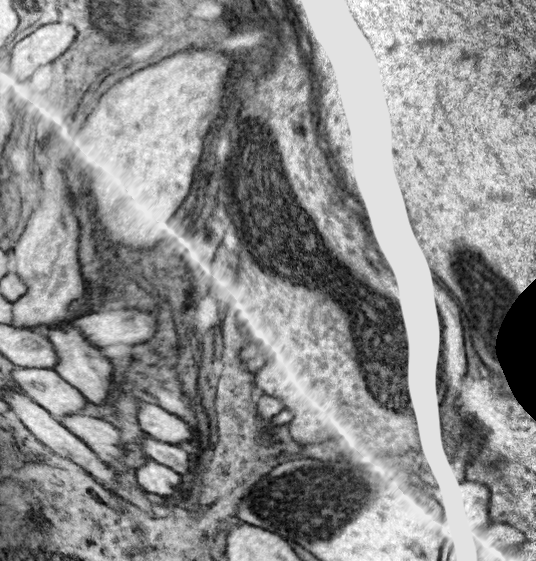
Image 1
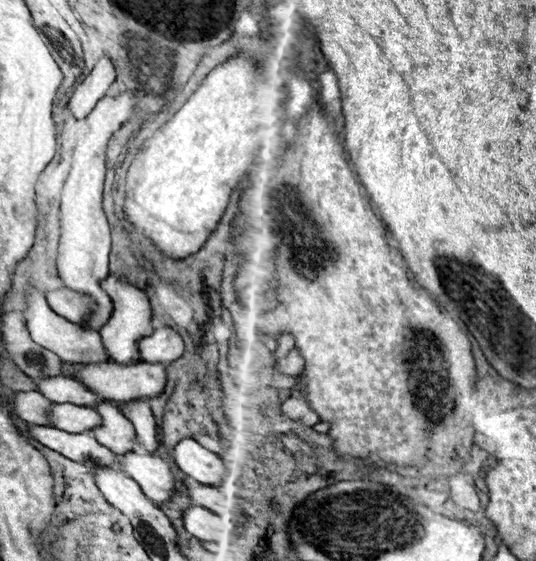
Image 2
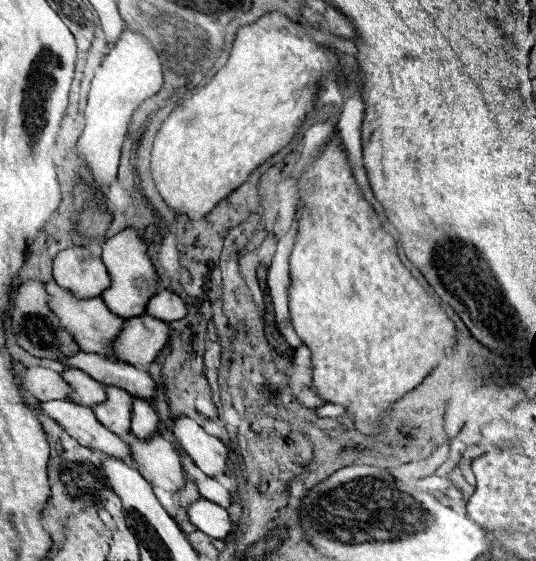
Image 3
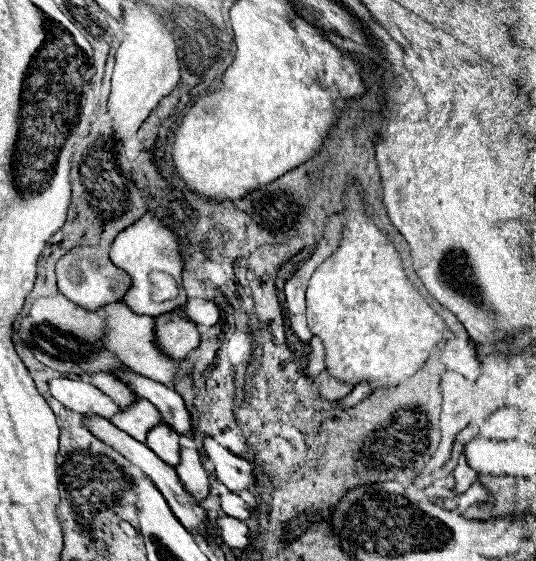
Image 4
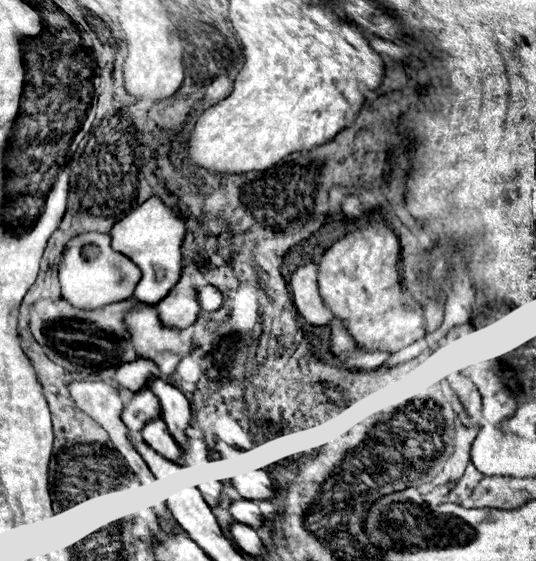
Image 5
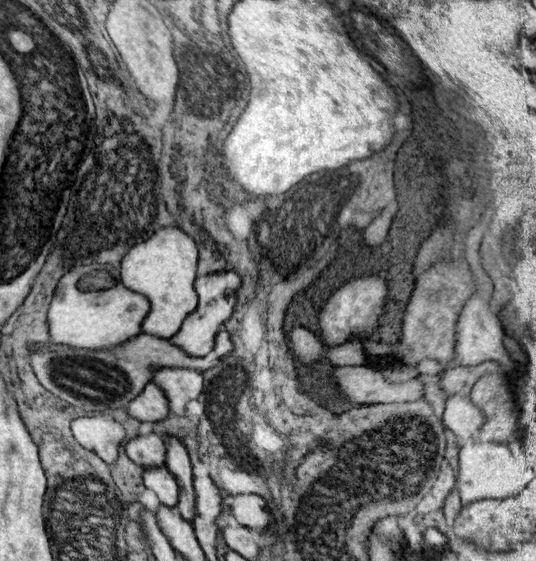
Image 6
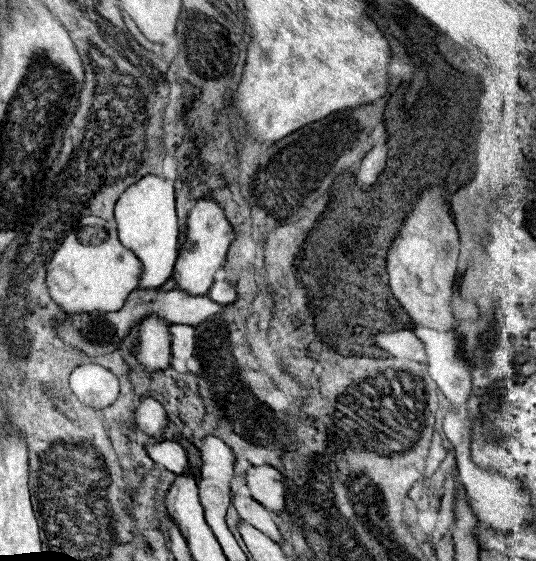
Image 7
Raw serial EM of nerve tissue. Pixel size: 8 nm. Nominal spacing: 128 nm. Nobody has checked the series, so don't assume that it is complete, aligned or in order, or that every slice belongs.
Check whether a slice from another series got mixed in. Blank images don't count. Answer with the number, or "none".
none

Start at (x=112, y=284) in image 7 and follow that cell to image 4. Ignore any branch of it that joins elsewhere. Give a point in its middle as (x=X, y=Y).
(x=86, y=277)

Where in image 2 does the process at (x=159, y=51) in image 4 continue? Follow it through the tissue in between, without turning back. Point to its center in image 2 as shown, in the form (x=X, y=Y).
(x=82, y=262)

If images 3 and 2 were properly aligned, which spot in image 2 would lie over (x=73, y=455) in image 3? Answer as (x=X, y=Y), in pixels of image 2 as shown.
(x=88, y=483)

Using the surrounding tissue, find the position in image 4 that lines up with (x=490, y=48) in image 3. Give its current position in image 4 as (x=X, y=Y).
(x=504, y=52)

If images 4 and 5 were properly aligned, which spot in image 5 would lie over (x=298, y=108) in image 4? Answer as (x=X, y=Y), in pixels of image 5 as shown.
(x=294, y=100)

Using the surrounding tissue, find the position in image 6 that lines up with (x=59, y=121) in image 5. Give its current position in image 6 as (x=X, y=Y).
(x=54, y=144)

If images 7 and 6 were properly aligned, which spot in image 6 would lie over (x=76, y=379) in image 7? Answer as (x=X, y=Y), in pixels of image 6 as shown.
(x=84, y=427)

